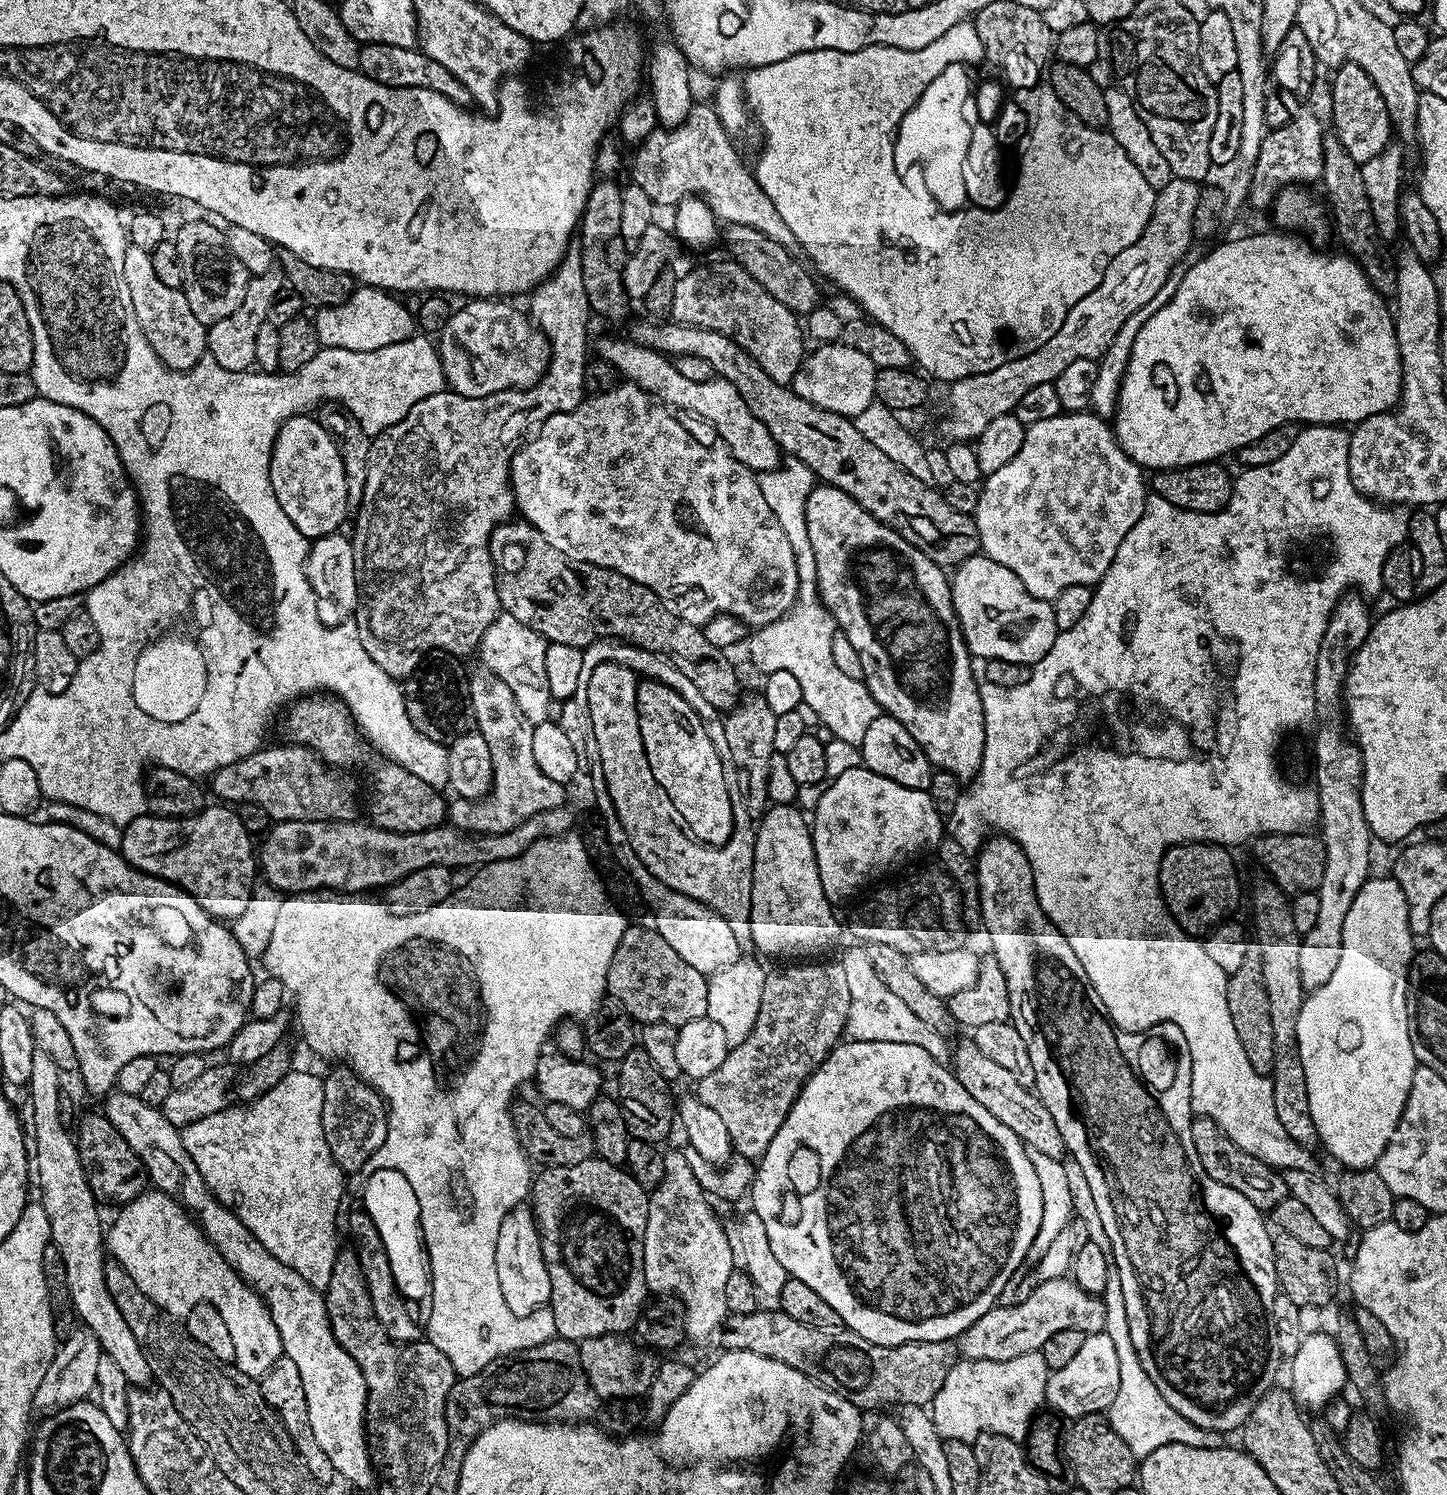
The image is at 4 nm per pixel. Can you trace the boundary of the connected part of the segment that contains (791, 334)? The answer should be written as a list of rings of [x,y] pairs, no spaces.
[[[731,258],[716,260],[713,264],[704,264],[701,268],[692,268],[688,273],[677,275],[674,287],[674,319],[677,324],[693,324],[706,330],[718,330],[718,334],[726,334],[726,338],[734,338],[742,350],[746,350],[770,374],[770,378],[781,382],[791,382],[804,361],[806,348],[806,332],[802,320],[795,312],[791,312],[778,298],[774,298],[750,274],[746,274],[743,266]]]

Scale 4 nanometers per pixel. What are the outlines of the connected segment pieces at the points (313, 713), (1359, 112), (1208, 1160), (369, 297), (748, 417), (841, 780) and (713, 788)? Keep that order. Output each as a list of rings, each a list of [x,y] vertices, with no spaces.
[[[331,694],[301,696],[287,712],[288,717],[284,720],[284,728],[288,731],[287,739],[314,750],[324,759],[325,764],[331,764],[340,770],[352,770],[355,769],[355,764],[362,763],[370,753],[369,745],[352,719],[352,713],[343,700]]]
[[[1341,64],[1331,73],[1330,83],[1333,92],[1333,116],[1331,127],[1342,142],[1346,154],[1360,165],[1370,162],[1390,143],[1394,136],[1392,119],[1388,117],[1388,107],[1374,86],[1374,78],[1357,64]]]
[[[1196,1116],[1193,1119],[1192,1137],[1194,1150],[1198,1150],[1202,1166],[1206,1166],[1206,1174],[1210,1174],[1214,1182],[1222,1182],[1222,1186],[1238,1190],[1238,1194],[1245,1196],[1253,1206],[1260,1209],[1261,1213],[1271,1213],[1272,1208],[1278,1206],[1278,1202],[1289,1196],[1283,1175],[1254,1154],[1246,1154],[1246,1150],[1235,1144],[1209,1116]]]
[[[361,285],[353,289],[346,302],[334,307],[317,309],[312,321],[318,331],[321,347],[373,352],[382,346],[410,339],[416,334],[417,321],[413,311],[407,309],[399,300],[399,297],[381,288]]]
[[[600,336],[596,340],[595,337],[594,352],[599,359],[610,362],[610,366],[614,366],[627,383],[638,385],[649,396],[673,409],[681,408],[682,411],[712,424],[713,430],[724,439],[723,447],[732,453],[735,460],[742,462],[753,472],[759,474],[781,465],[780,445],[728,380],[713,378],[706,382],[693,382],[678,374],[675,363],[663,352],[635,344],[631,338],[619,340],[616,336]]]
[[[865,767],[847,770],[841,777],[833,779],[810,820],[818,874],[822,878],[822,890],[828,893],[829,901],[850,899],[852,884],[870,883],[876,875],[883,874],[882,867],[890,867],[891,860],[899,858],[900,852],[912,856],[922,851],[924,844],[939,844],[942,839],[942,834],[939,834],[940,822],[942,815],[932,804],[928,790],[898,786],[898,782],[882,778],[882,774],[874,774]]]
[[[647,678],[641,679],[636,685],[636,709],[646,762],[650,762],[650,770],[658,786],[670,794],[670,802],[674,802],[674,810],[678,810],[683,818],[685,828],[701,844],[725,844],[732,837],[733,793],[717,741],[712,741],[704,725],[705,717],[692,709],[686,699],[678,694],[678,690]]]

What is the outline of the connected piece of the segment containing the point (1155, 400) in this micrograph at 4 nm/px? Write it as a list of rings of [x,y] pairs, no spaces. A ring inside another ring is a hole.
[[[1288,230],[1271,231],[1260,232],[1257,236],[1240,236],[1229,244],[1220,244],[1209,256],[1202,257],[1197,264],[1186,268],[1174,298],[1170,298],[1170,302],[1166,302],[1166,306],[1162,306],[1162,310],[1158,310],[1146,322],[1134,340],[1133,352],[1121,378],[1114,431],[1120,449],[1141,469],[1188,468],[1192,464],[1216,462],[1224,458],[1220,456],[1227,452],[1239,453],[1250,442],[1258,442],[1262,434],[1283,424],[1299,422],[1304,426],[1355,426],[1366,418],[1392,411],[1400,403],[1402,362],[1394,312],[1389,301],[1378,290],[1374,290],[1364,271],[1351,256],[1331,256],[1328,252],[1319,252],[1307,244],[1309,241],[1303,235]]]

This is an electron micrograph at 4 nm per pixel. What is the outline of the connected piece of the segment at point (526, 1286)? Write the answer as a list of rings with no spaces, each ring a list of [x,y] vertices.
[[[528,1206],[514,1208],[506,1214],[502,1226],[498,1226],[498,1242],[494,1246],[494,1266],[498,1266],[498,1286],[502,1286],[502,1298],[516,1316],[529,1316],[551,1301],[550,1274],[542,1254],[540,1227]]]

